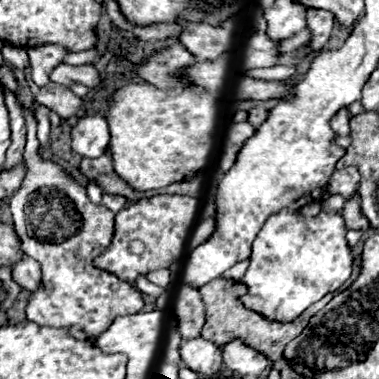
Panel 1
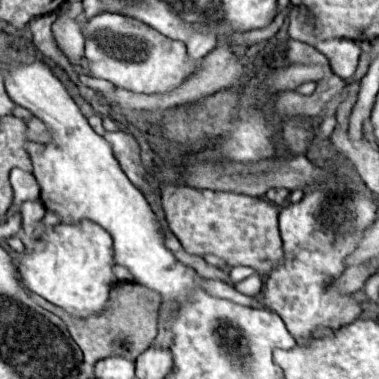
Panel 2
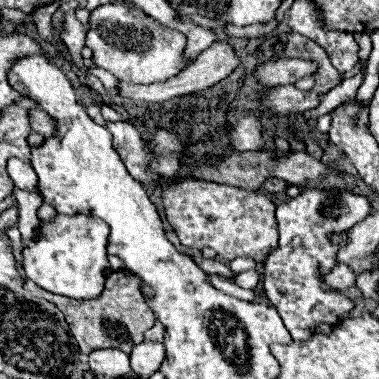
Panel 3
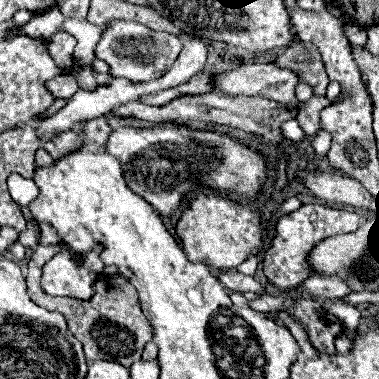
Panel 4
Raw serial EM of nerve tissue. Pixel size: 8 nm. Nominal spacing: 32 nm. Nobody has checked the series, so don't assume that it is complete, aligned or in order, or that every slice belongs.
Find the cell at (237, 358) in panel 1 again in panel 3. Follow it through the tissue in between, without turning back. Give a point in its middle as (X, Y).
(106, 361)

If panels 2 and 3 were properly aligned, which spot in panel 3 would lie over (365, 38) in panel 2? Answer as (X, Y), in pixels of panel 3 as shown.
(366, 33)

